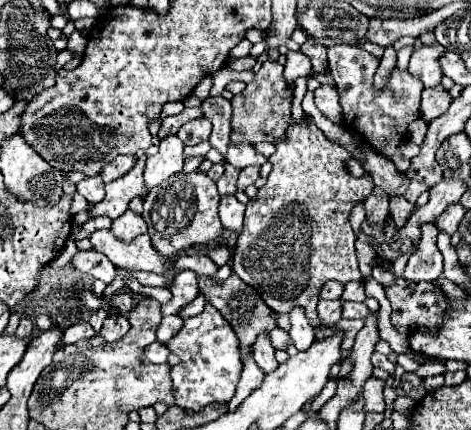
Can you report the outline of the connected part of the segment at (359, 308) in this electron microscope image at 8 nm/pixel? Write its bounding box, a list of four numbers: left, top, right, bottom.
[342,301,368,319]

